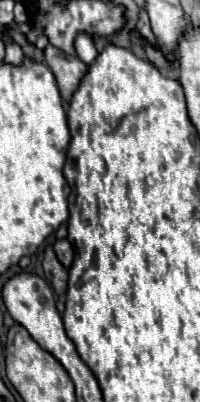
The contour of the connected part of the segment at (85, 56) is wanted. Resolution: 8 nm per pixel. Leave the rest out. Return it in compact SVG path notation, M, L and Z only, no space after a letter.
M84 33L76 37L76 53L78 53L78 57L80 57L86 65L94 63L96 57L98 57L98 51L96 51L92 39L90 39L88 35L84 35Z

